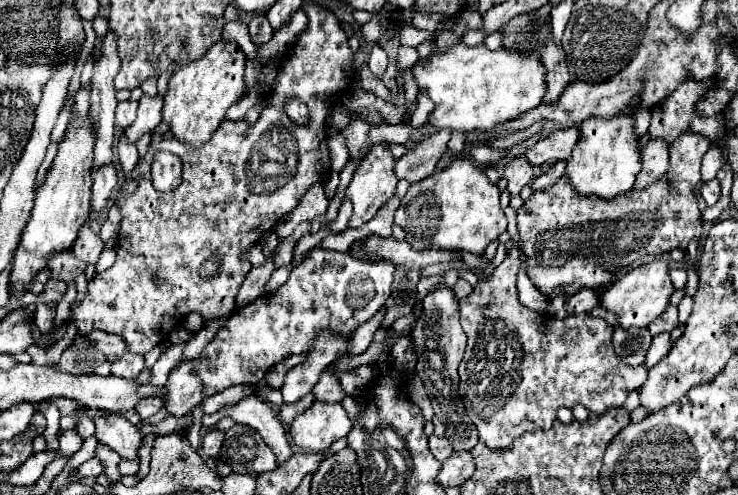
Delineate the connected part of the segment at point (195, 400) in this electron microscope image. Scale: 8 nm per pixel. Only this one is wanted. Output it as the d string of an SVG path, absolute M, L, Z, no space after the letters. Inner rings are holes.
M197 360L181 364L177 370L173 370L173 372L169 374L169 380L167 380L167 384L165 384L163 408L165 408L169 414L177 416L177 418L179 418L179 416L189 414L195 406L199 406L199 404L203 402L203 396L201 396L201 382L199 382L199 378L191 372L191 368L193 368L193 364L195 364L195 362L197 362Z

